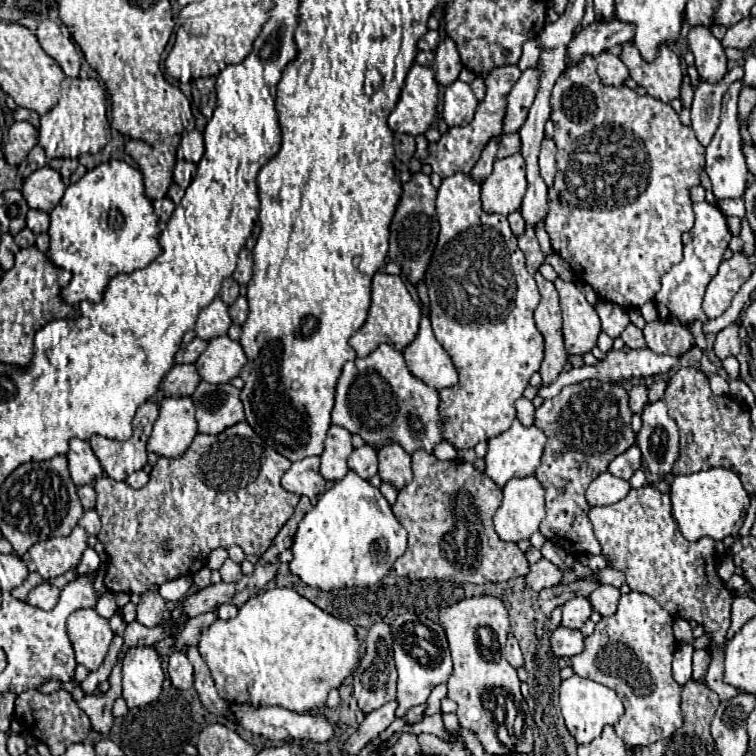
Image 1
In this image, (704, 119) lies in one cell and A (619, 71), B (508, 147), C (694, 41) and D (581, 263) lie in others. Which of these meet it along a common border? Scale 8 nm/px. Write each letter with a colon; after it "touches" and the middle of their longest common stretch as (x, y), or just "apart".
A: apart
B: apart
C: touches (717, 82)
D: touches (696, 137)

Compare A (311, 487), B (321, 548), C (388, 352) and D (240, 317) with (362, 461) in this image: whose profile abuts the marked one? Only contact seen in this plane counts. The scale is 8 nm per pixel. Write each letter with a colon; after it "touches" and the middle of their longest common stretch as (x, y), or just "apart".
A: apart
B: touches (359, 475)
C: touches (371, 445)
D: apart

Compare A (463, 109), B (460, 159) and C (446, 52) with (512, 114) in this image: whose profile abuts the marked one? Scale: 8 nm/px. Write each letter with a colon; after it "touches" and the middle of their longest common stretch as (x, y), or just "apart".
A: apart
B: touches (506, 102)
C: apart

